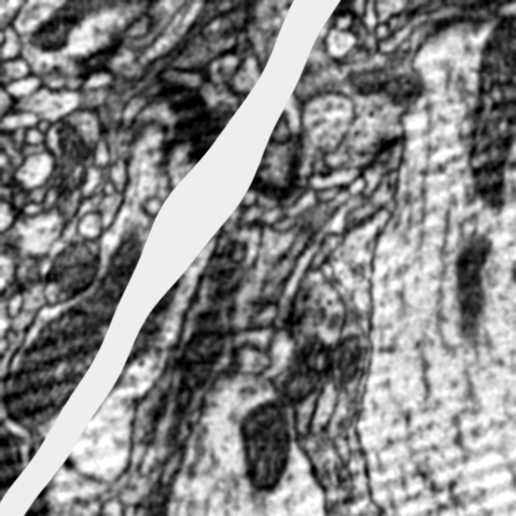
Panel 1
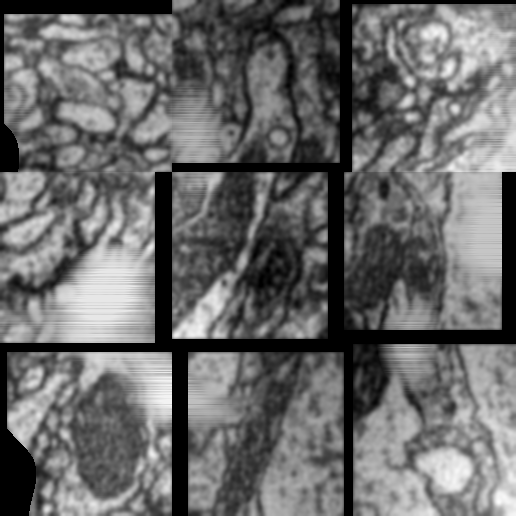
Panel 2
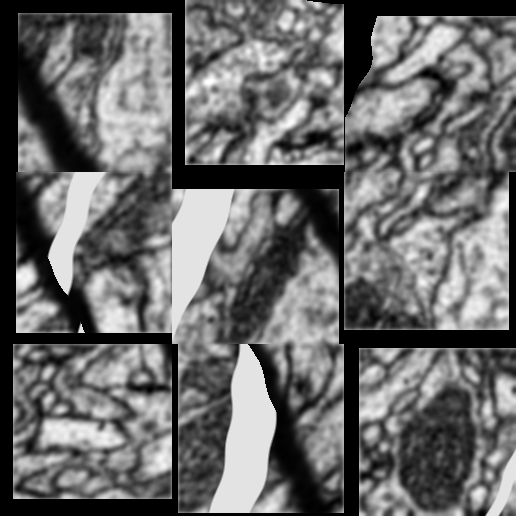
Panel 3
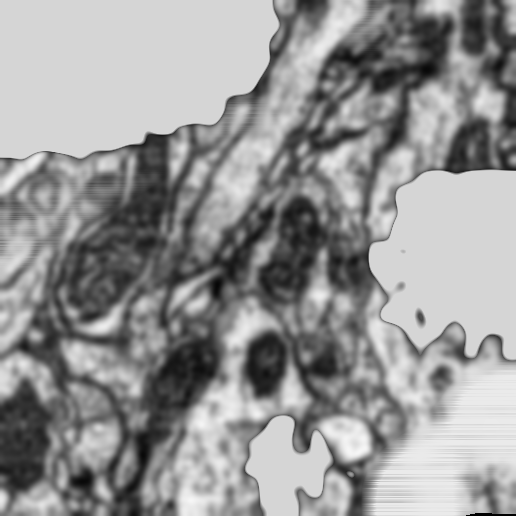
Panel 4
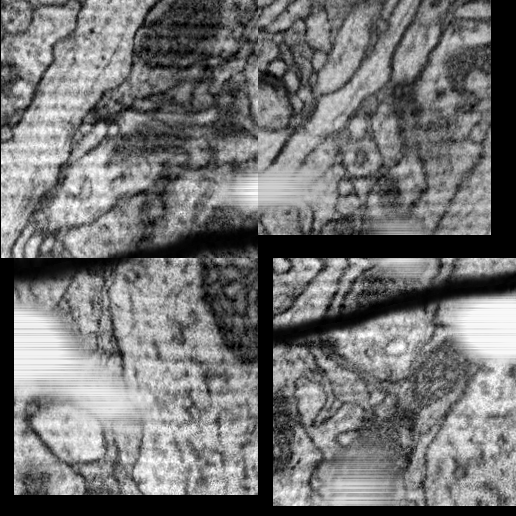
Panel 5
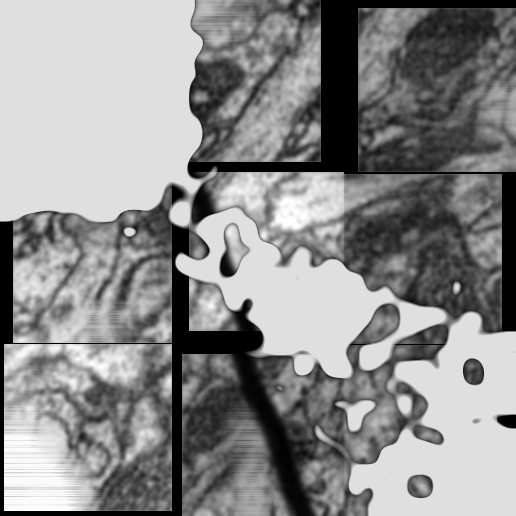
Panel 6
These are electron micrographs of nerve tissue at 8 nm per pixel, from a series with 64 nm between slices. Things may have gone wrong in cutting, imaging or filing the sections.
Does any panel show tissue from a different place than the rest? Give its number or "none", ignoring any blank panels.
none

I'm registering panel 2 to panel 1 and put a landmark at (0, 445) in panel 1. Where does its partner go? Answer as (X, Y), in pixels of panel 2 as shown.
(127, 388)

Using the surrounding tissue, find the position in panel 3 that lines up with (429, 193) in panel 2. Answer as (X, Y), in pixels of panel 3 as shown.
(418, 262)

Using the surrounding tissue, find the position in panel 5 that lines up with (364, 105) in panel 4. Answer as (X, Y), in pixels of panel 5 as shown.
(114, 168)

